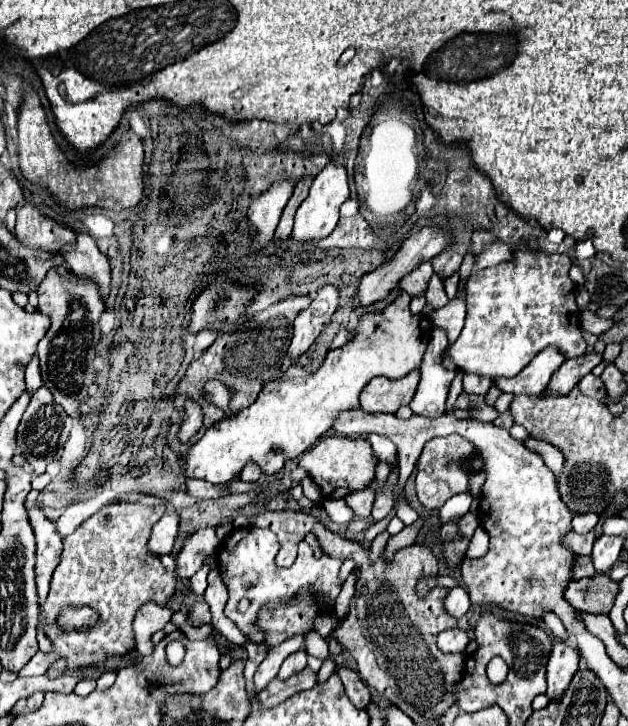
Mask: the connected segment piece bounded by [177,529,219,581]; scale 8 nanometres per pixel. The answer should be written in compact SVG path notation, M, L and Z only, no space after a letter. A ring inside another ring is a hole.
M197 529L197 533L189 533L189 537L185 537L183 547L177 555L179 577L183 581L189 579L201 567L203 559L217 551L217 545L219 541L215 529Z

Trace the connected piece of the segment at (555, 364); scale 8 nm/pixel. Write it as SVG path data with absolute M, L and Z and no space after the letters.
M543 349L533 357L533 361L517 373L517 377L497 377L495 383L503 393L513 393L513 395L537 395L543 393L543 389L549 385L553 373L565 363L565 355L561 349Z

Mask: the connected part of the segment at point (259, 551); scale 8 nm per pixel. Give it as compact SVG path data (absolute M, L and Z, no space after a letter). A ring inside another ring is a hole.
M241 527L233 529L229 537L219 545L217 551L217 563L221 571L221 579L229 589L229 601L225 605L225 615L245 633L249 641L261 643L261 631L255 627L257 611L263 603L277 603L277 601L289 601L295 591L309 589L313 597L317 597L317 605L321 609L331 611L333 603L341 591L341 583L337 579L339 567L343 565L337 559L331 559L323 553L323 557L315 557L311 545L307 541L299 543L299 555L295 563L289 569L281 569L275 565L275 555L279 551L277 537L269 529L257 529L257 527Z

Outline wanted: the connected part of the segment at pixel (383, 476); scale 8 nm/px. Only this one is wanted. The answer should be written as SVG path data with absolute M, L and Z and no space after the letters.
M378 461L376 466L376 479L377 479L377 489L375 491L379 491L383 489L383 485L385 484L385 481L390 473L390 466L388 463L383 461Z

